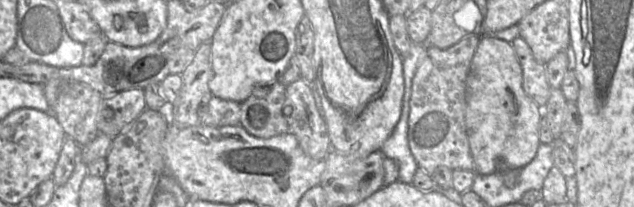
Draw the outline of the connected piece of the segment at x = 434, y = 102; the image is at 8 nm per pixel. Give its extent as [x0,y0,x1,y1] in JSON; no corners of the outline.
[408,34,481,176]

